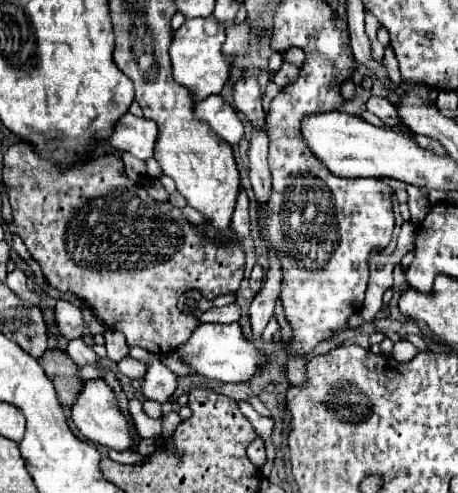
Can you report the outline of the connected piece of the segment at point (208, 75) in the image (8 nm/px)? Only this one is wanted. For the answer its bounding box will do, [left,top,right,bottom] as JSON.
[171,16,233,100]

